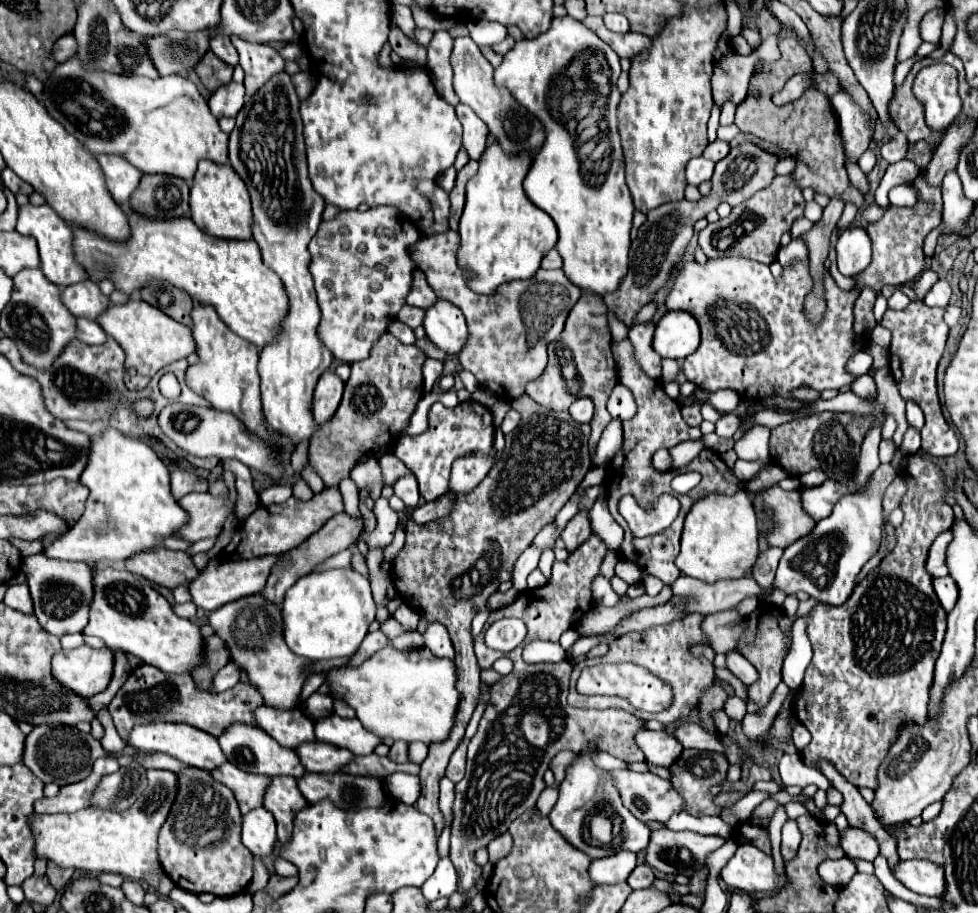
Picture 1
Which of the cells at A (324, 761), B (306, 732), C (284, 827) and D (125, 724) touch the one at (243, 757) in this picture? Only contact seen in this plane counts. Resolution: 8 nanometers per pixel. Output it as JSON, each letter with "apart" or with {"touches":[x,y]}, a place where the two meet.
{"A":{"touches":[299,760]},"B":{"touches":[273,738]},"C":{"touches":[284,775]},"D":{"touches":[235,722]}}

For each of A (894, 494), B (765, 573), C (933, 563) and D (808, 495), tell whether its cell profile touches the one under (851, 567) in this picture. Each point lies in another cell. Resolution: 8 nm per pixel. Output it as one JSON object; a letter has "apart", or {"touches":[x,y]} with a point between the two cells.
{"A":{"touches":[885,492]},"B":{"touches":[776,568]},"C":"apart","D":{"touches":[834,505]}}

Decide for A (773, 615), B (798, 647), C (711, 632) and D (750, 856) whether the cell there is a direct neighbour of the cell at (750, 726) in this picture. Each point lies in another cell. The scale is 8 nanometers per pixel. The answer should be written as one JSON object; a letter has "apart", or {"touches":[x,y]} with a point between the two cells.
{"A":{"touches":[771,696]},"B":{"touches":[787,685]},"C":"apart","D":"apart"}

